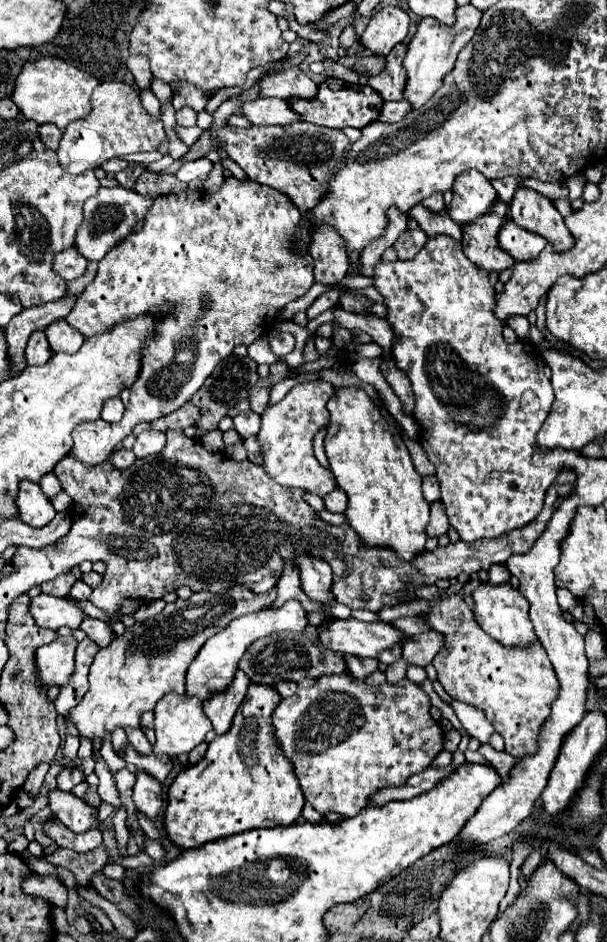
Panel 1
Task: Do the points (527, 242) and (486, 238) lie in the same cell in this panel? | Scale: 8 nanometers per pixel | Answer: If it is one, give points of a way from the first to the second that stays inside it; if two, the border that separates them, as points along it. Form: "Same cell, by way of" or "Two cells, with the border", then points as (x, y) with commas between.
Two cells, with the border (508, 215), (504, 217), (503, 225), (497, 234), (497, 240), (500, 247), (506, 253), (509, 253), (515, 261)

